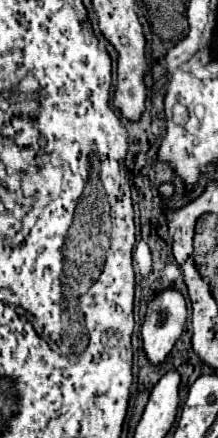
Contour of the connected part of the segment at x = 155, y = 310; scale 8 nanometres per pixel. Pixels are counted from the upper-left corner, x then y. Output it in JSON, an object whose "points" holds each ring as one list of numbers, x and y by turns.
{"points":[[177,289,161,291,147,305,143,321,143,349,151,363,161,363,181,337,187,321,185,297]]}

